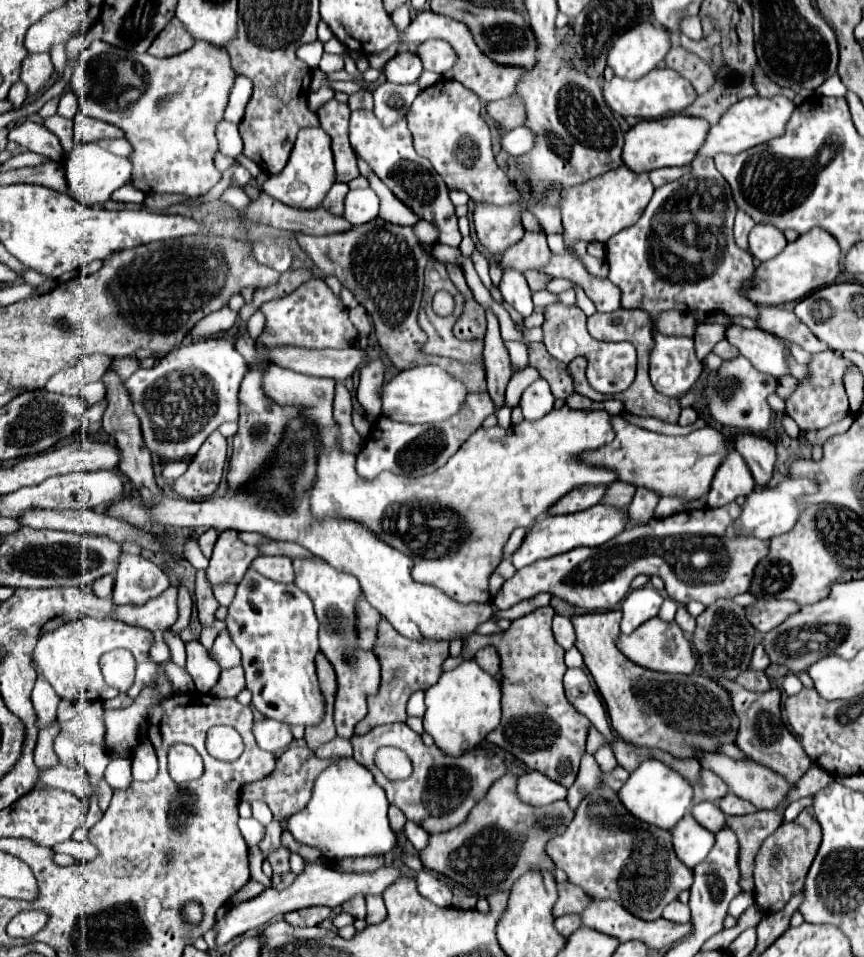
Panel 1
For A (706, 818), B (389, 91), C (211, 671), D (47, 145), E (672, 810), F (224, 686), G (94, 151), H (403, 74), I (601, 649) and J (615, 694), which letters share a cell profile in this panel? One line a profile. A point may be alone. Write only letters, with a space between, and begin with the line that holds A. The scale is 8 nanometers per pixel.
A
B
C
D
E
F
G
H
I J

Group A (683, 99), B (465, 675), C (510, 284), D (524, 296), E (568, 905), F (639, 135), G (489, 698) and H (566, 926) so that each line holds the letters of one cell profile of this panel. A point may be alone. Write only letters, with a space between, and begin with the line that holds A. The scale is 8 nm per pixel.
A
B G
C D
E
F
H

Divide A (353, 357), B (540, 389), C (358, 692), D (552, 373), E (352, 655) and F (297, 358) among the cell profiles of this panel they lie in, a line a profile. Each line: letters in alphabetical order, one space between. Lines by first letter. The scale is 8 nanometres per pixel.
A F
B
C E
D

